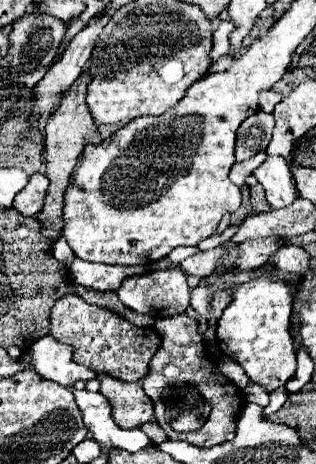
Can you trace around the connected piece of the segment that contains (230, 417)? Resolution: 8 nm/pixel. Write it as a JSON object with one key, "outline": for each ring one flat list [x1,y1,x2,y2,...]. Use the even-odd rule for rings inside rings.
{"outline":[[179,314,179,316,169,316,169,318,159,318,155,322,157,334,161,334,161,346,157,354,151,358,151,368,149,374,141,380,145,394,153,400,155,404,155,418,159,426,165,430,169,440,185,440,189,444,195,444,199,448,211,448,217,444,223,444,227,440,233,440,235,436,235,426,237,426,237,416,243,408,243,396,239,388,231,382,217,382,217,364,213,356,209,354,203,336,199,334,199,322,191,318,189,314],[169,382,189,382,197,386,199,394,211,404,211,414,205,420,205,424,199,430,193,432,175,432,163,418,163,388,169,386]]}

